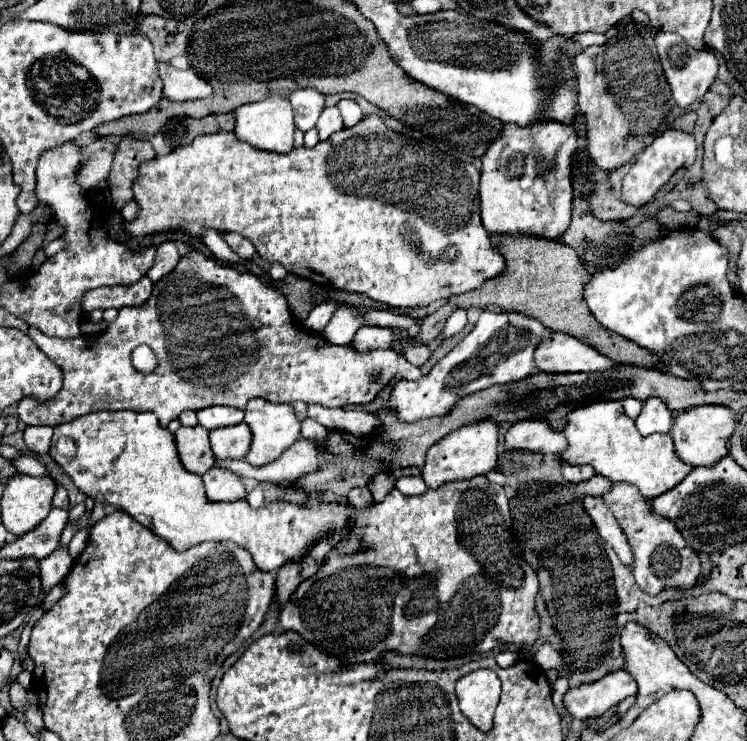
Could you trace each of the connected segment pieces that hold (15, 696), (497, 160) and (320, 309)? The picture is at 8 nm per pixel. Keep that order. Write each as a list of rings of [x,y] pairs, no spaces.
[[[13,680],[10,685],[9,702],[15,710],[25,713],[25,704],[30,703],[31,705],[38,705],[39,698],[36,692],[28,692],[20,686],[17,681]]]
[[[536,122],[524,128],[504,124],[498,140],[482,156],[480,212],[486,232],[498,236],[532,234],[560,240],[570,224],[570,164],[576,152],[578,134],[572,126],[558,122]]]
[[[318,304],[318,306],[314,306],[310,316],[308,316],[308,320],[304,322],[304,326],[310,328],[310,330],[316,330],[316,332],[322,332],[322,328],[328,324],[328,320],[330,320],[334,310],[336,308],[332,304]]]

